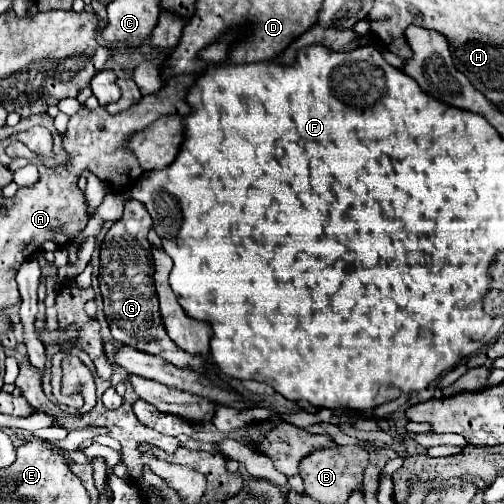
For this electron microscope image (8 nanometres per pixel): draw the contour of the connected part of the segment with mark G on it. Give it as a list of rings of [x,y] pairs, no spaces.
[[[119,192],[127,202],[121,220],[117,220],[111,230],[107,232],[103,246],[101,246],[101,270],[99,270],[99,288],[103,294],[103,310],[111,326],[111,334],[117,342],[125,346],[139,348],[141,352],[163,356],[167,362],[179,366],[179,368],[193,368],[195,372],[207,372],[207,376],[219,384],[225,386],[223,380],[211,370],[205,368],[205,360],[199,360],[199,356],[191,356],[183,352],[181,348],[175,348],[171,344],[171,338],[167,332],[163,332],[161,316],[159,316],[159,304],[157,304],[157,292],[153,286],[153,256],[151,256],[151,244],[147,240],[147,232],[151,230],[153,222],[149,212],[137,202],[129,198],[129,192]]]

